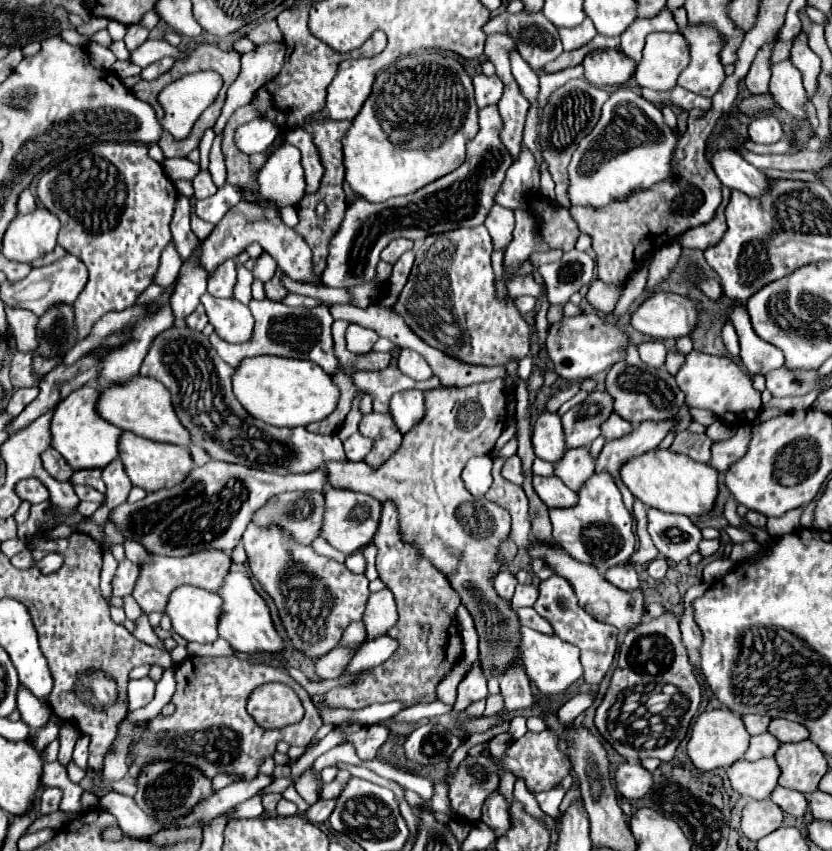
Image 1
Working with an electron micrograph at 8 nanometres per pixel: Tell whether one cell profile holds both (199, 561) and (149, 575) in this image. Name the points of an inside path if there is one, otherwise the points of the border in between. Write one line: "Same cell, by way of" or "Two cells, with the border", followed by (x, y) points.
Same cell, by way of (158, 571)

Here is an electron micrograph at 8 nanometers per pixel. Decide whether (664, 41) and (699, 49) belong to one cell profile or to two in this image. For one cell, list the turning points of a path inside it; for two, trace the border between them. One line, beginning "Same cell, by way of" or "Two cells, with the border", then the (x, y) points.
Two cells, with the border (679, 87), (678, 78), (681, 77), (682, 72), (686, 71), (691, 62), (690, 43), (681, 34), (680, 30)

